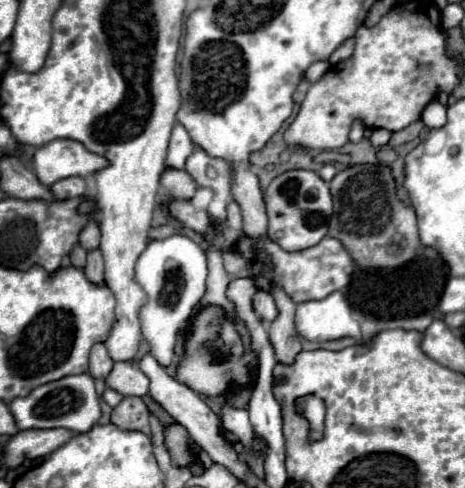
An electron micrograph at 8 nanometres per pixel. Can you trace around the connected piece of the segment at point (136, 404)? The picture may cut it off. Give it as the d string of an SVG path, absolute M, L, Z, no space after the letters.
M123 397L123 401L111 413L111 423L117 425L119 429L143 431L145 435L151 433L149 411L141 397Z

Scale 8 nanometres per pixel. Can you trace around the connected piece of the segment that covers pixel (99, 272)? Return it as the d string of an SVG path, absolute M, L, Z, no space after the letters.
M99 249L87 253L85 277L91 283L95 283L95 285L105 285L105 279L103 279L103 257L101 257L101 251Z

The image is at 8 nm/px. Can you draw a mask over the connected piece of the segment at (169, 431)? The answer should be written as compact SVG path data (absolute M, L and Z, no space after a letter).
M173 423L165 427L163 433L165 433L165 447L169 449L175 467L189 467L199 457L199 445L191 441L183 425Z

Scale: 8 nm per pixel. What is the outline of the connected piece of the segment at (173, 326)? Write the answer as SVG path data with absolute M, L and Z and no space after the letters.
M173 235L161 241L151 241L135 267L135 277L149 295L149 303L141 309L143 339L149 341L149 353L165 367L173 359L175 337L187 327L195 313L195 305L205 293L207 257L203 249L185 235Z

